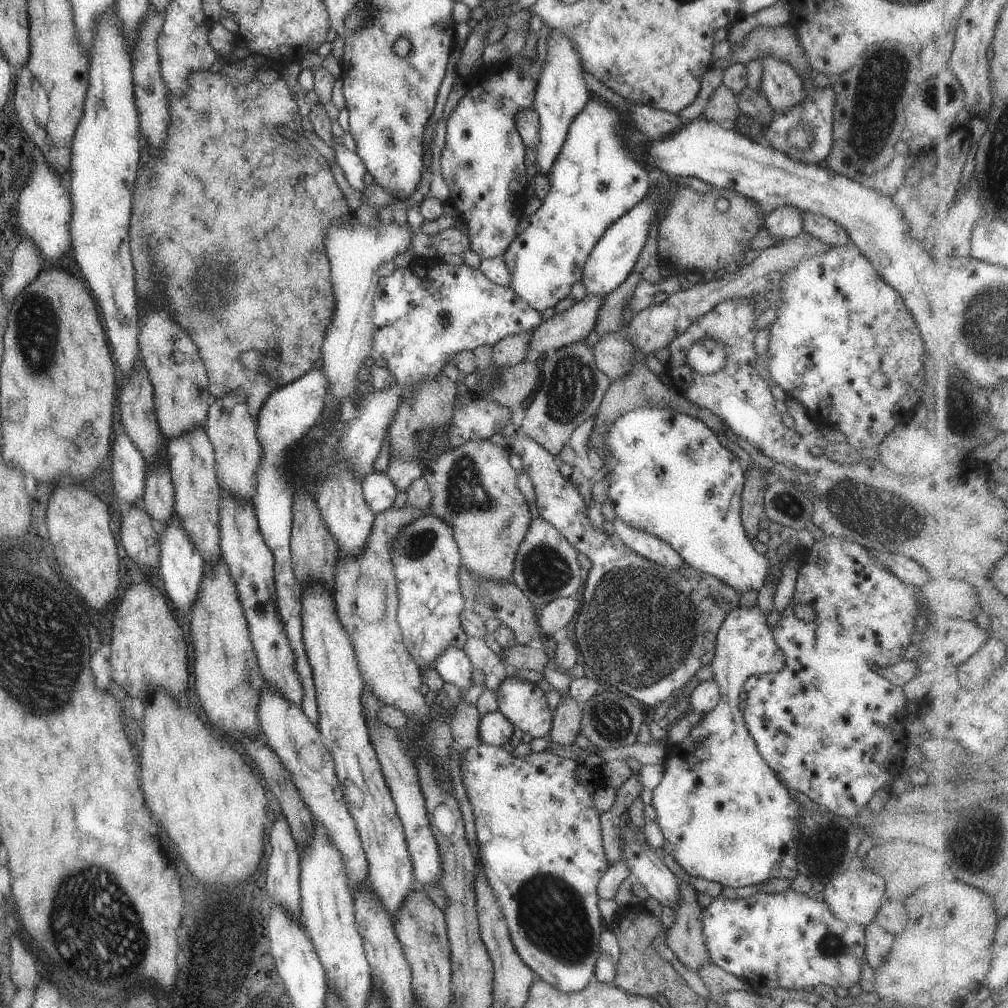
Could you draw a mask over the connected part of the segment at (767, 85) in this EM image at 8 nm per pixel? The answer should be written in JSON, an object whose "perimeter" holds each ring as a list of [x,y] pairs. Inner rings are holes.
{"perimeter":[[[762,58],[761,91],[774,112],[788,112],[806,98],[806,89],[801,76],[790,64],[774,58]]]}

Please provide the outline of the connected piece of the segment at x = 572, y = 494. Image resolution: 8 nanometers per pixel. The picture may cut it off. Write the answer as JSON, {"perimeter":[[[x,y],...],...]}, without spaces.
{"perimeter":[[[512,422],[502,426],[499,434],[508,440],[511,452],[522,458],[522,469],[530,476],[535,488],[539,517],[550,522],[578,553],[586,554],[593,564],[593,570],[585,579],[582,605],[574,630],[584,676],[597,680],[597,693],[612,692],[609,687],[614,687],[646,706],[661,705],[676,690],[688,684],[702,666],[711,664],[716,652],[718,631],[728,613],[739,606],[742,592],[734,590],[716,576],[692,568],[686,562],[680,568],[667,568],[632,552],[616,534],[607,535],[603,528],[598,529],[591,524],[588,506],[578,492],[578,479],[566,480],[553,454]]]}

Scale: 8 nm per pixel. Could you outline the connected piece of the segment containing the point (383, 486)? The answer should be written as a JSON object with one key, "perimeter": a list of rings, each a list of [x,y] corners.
{"perimeter":[[[376,470],[366,474],[362,481],[362,488],[364,500],[375,515],[393,507],[396,494],[398,494],[390,476],[386,472]]]}

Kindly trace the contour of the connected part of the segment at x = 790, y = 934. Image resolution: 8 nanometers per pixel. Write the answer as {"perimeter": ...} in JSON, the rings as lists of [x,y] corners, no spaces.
{"perimeter":[[[792,888],[774,894],[760,891],[747,898],[727,898],[720,893],[710,906],[701,909],[701,914],[710,961],[746,982],[760,984],[770,990],[800,990],[817,984],[850,989],[862,978],[862,966],[866,962],[866,928],[836,918],[825,901],[819,902],[805,894],[798,894]]]}

